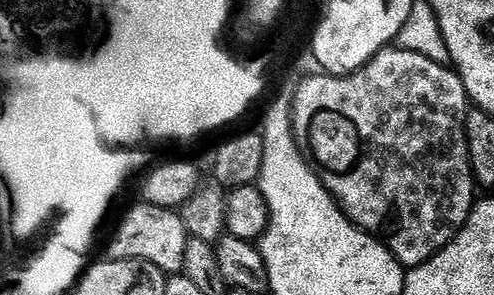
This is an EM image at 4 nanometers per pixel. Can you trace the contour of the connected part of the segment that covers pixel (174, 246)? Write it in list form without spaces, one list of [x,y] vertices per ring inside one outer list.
[[[146,204],[139,206],[133,207],[124,216],[123,223],[120,224],[119,231],[111,242],[110,257],[115,260],[126,260],[132,264],[143,263],[167,276],[178,275],[183,270],[189,239],[180,215],[174,209],[163,209]]]

